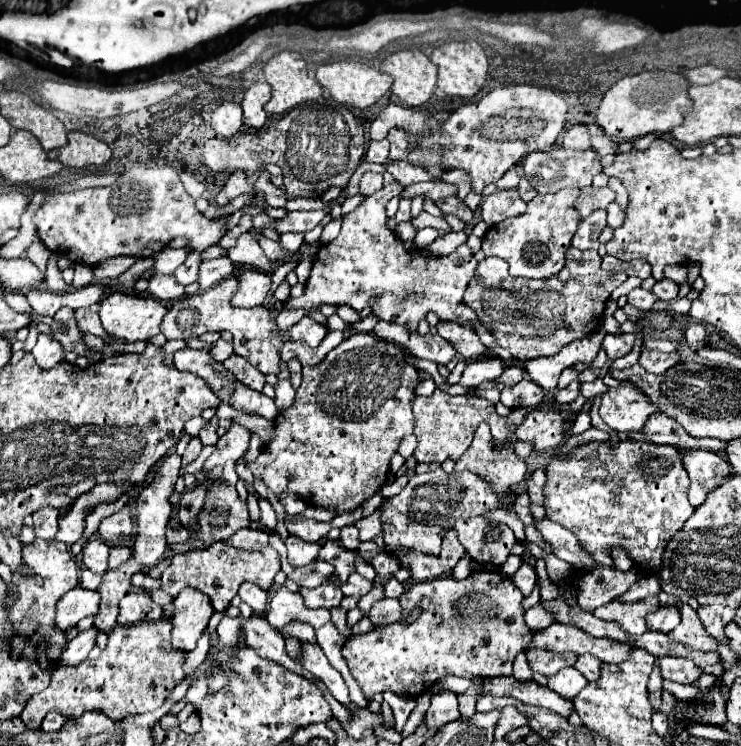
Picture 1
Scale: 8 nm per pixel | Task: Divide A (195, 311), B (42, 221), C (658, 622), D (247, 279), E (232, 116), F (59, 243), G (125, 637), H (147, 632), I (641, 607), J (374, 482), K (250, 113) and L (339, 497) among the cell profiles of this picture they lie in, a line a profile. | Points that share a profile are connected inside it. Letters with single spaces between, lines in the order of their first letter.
A
B F
C
D
E
G H
I
J L
K

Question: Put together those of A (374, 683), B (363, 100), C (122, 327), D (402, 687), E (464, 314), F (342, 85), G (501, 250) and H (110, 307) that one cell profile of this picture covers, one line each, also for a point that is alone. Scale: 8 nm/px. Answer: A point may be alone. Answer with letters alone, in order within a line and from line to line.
A D
B F
C H
E
G

